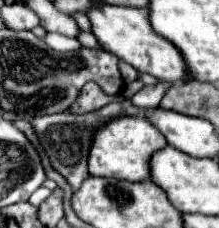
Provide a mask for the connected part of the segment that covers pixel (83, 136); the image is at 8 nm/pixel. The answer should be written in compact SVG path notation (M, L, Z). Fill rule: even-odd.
M129 99L109 103L101 107L99 111L85 113L85 115L73 115L73 113L55 113L55 115L37 115L31 119L31 125L35 129L35 135L39 137L41 145L45 147L45 153L51 159L51 167L61 173L73 189L81 187L81 183L89 177L87 171L87 155L89 155L89 143L93 137L93 131L101 127L105 121L117 117L117 115L141 115L143 111L129 103Z

